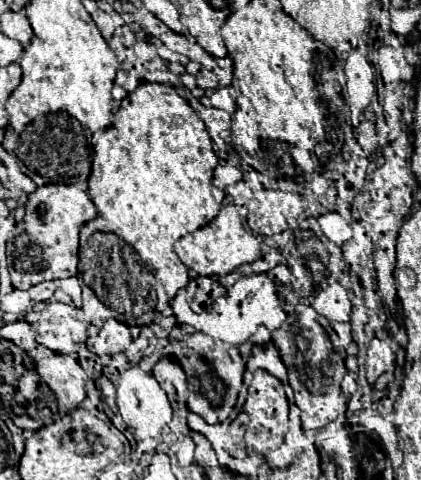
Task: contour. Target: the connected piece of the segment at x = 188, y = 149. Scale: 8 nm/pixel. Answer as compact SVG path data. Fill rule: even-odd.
M142 82L140 86L136 86L132 92L126 94L126 98L122 98L120 102L120 108L116 110L114 114L114 122L112 122L112 128L104 130L96 142L94 142L94 162L92 162L92 176L90 176L90 182L88 182L88 198L92 200L94 208L98 210L100 218L104 220L102 224L106 228L100 228L100 230L94 230L86 236L86 242L88 244L82 244L82 250L80 250L80 262L78 262L78 280L80 286L82 286L82 308L80 308L80 318L84 320L84 324L92 324L94 328L100 328L106 320L114 318L126 326L148 326L156 320L156 316L168 306L168 302L176 296L178 290L186 288L188 284L188 270L182 266L182 262L178 260L178 256L174 254L174 244L186 236L186 234L192 234L196 232L198 228L204 228L206 224L210 224L214 220L214 216L218 214L218 210L222 208L222 200L224 200L224 194L212 184L214 180L214 172L216 172L216 166L218 166L218 158L214 154L214 148L212 148L212 140L204 128L204 124L200 122L200 118L194 114L194 110L190 106L186 106L182 102L182 98L168 86L162 86L162 84L152 84L152 82Z

